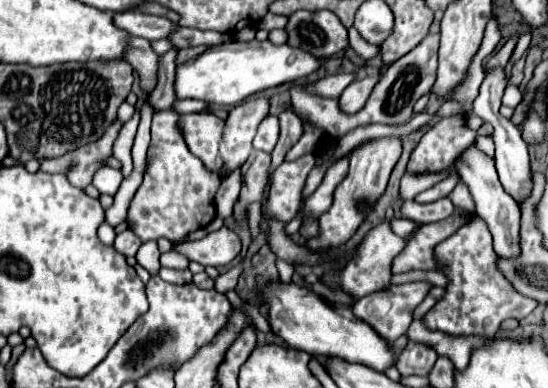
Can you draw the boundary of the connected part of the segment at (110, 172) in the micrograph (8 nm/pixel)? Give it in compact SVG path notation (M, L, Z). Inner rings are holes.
M103 167L101 171L97 171L97 177L93 179L93 185L101 191L101 193L107 193L107 195L115 195L119 185L123 181L123 175L121 171L115 171L111 167Z

